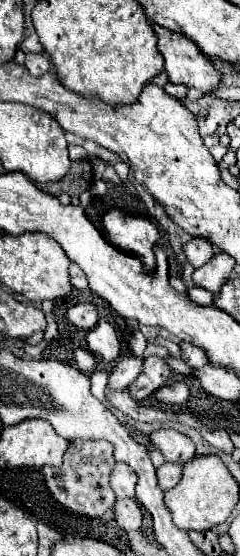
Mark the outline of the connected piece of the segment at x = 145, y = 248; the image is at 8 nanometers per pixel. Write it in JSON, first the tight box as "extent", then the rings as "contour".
{"extent":[102,209,159,271],"contour":[[[111,209],[102,218],[103,227],[107,231],[107,237],[111,245],[115,245],[121,251],[129,251],[141,257],[147,271],[153,271],[155,257],[153,257],[153,245],[159,239],[159,229],[153,221],[143,217],[131,217],[123,211]]]}

